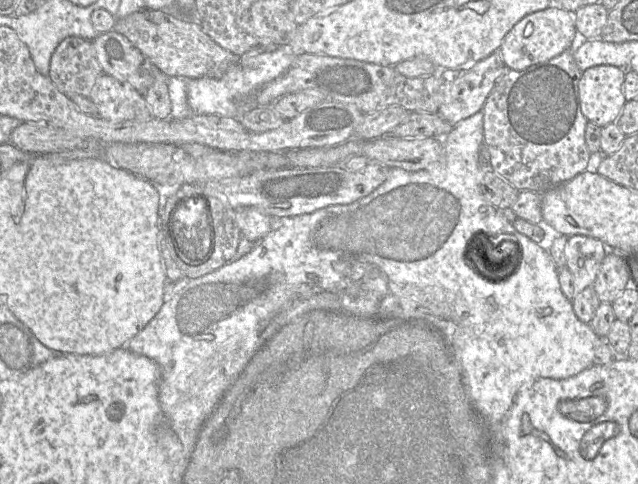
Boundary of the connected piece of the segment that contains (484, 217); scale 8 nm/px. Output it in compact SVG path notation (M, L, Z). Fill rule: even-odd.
M483 112L460 121L452 130L440 138L444 152L441 158L423 170L406 171L391 168L386 180L369 195L349 204L328 206L312 213L301 214L291 219L276 230L269 232L263 239L255 243L254 248L240 259L228 262L221 268L202 277L191 279L187 285L171 299L167 299L155 317L136 336L129 340L125 347L136 355L145 356L154 361L161 370L159 385L159 403L162 412L169 421L169 426L178 435L185 450L185 458L189 459L196 445L199 432L214 409L222 400L227 390L234 384L244 371L252 357L272 338L283 326L299 316L315 310L352 315L360 318L401 319L405 321L423 321L432 325L449 341L458 360L467 394L488 423L491 437L497 440L497 426L511 409L517 394L524 386L539 378L566 379L574 376L593 365L595 350L602 340L593 331L589 323L580 321L574 313L572 301L561 291L559 271L548 251L539 246L524 234L519 233L511 222L505 219L499 209L489 203L481 192L482 168L481 147L484 146ZM503 221L515 232L507 234L502 230ZM477 231L486 232L489 237L496 236L499 240L512 240L522 248L522 260L518 270L504 280L483 278L471 269L469 263L469 240Z

